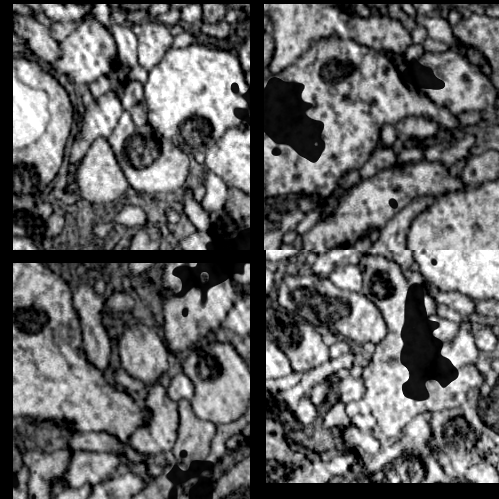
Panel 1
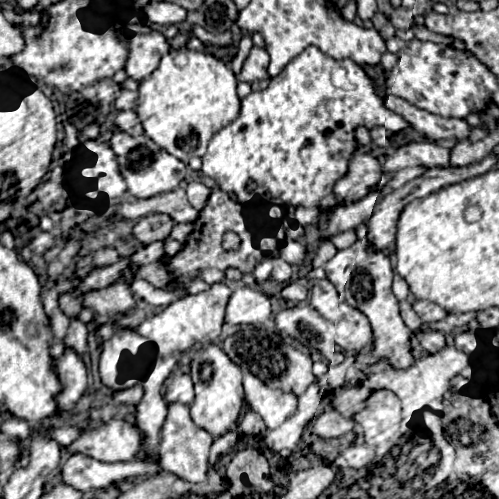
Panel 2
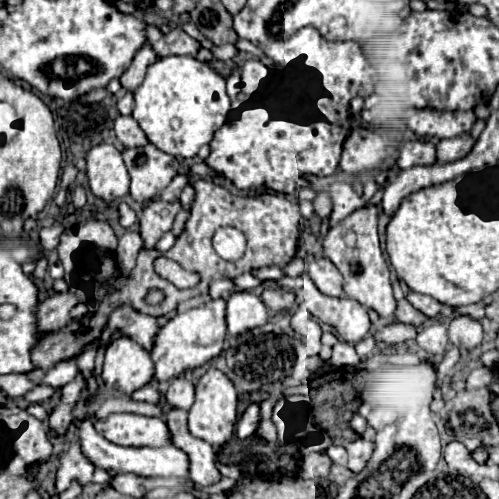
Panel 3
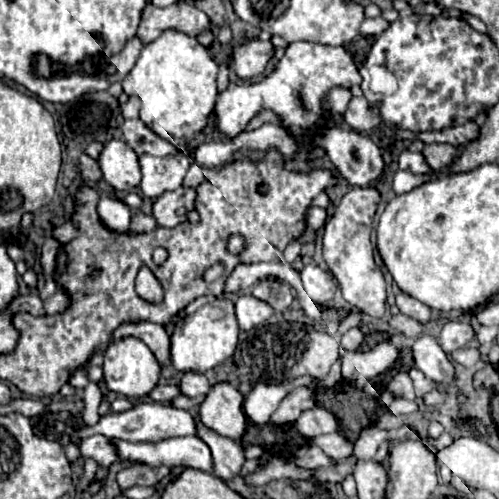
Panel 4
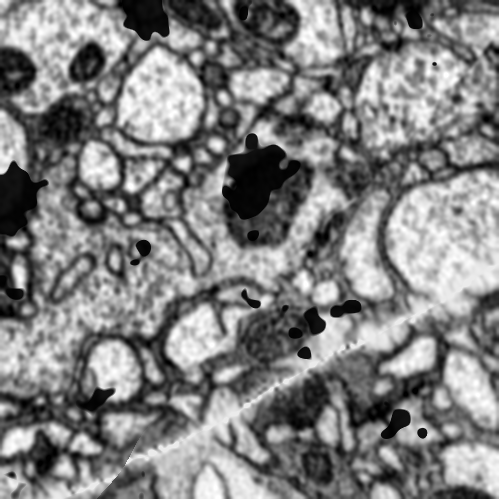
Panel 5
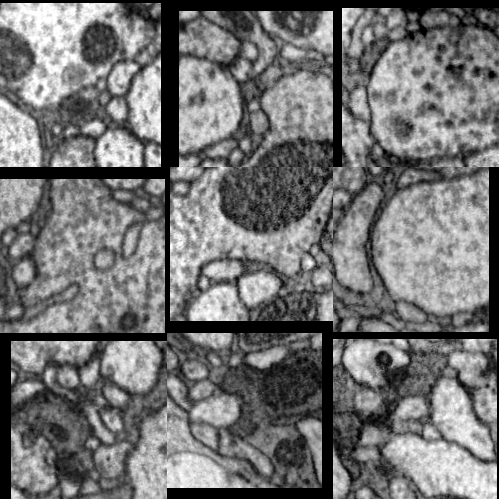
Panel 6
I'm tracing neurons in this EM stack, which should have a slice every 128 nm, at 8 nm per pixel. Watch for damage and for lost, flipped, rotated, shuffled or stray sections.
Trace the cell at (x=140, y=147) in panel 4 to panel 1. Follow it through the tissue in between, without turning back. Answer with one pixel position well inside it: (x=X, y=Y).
(x=140, y=114)

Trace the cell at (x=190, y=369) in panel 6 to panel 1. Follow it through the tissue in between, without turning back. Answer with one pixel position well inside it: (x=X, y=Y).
(x=182, y=389)

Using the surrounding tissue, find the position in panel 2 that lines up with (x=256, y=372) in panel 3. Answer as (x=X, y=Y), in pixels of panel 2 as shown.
(x=258, y=368)

